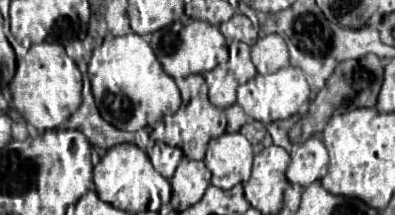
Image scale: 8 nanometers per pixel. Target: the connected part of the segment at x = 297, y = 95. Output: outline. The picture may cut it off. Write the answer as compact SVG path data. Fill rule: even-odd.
M286 66L270 74L260 74L257 70L256 78L248 80L238 88L238 104L244 108L244 112L250 118L264 124L294 116L300 110L300 106L308 102L308 98L310 98L310 88L308 88L306 76L300 68L294 68L294 66Z

